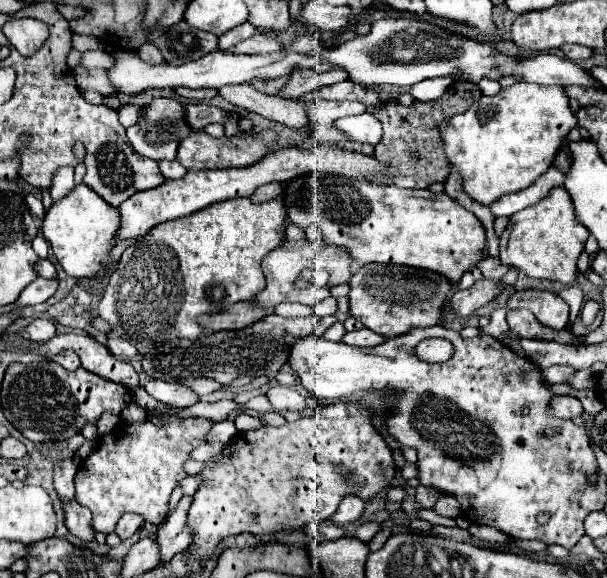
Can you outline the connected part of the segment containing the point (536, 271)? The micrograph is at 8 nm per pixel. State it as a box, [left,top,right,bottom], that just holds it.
[499,187,589,283]

